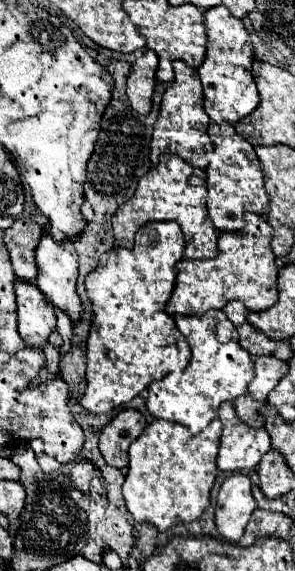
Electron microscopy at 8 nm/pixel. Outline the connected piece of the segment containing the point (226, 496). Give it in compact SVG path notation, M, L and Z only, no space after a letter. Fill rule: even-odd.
M230 475L218 493L218 507L216 507L216 527L220 535L236 543L244 527L248 525L252 511L256 509L256 501L250 491L250 479L246 475Z

